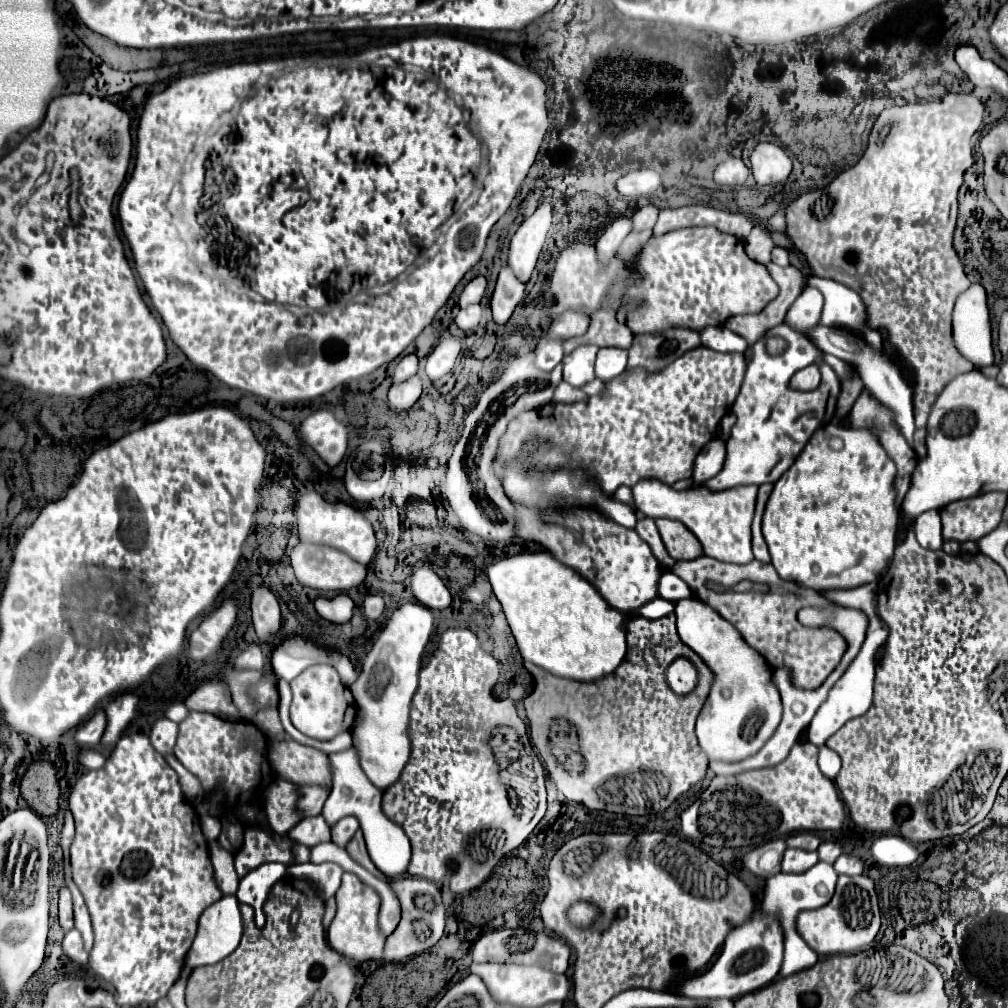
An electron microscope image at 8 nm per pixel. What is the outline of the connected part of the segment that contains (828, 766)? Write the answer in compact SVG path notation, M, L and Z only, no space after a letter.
M818 746L818 766L824 776L834 780L840 770L840 756L832 752L828 746Z

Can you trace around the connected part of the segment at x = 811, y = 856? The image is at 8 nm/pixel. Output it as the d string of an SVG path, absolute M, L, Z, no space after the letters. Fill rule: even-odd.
M788 848L784 852L784 858L782 858L782 872L798 872L800 874L800 872L812 868L816 862L818 862L818 854L816 852Z

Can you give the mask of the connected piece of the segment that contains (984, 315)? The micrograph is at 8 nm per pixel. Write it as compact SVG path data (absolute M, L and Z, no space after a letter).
M972 284L964 290L954 306L954 344L962 356L966 356L976 368L990 366L994 362L990 314L986 306L986 290L980 284Z

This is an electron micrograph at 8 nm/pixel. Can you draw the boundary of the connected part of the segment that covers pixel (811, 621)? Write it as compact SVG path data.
M802 608L798 612L798 620L804 626L832 626L846 638L864 638L868 630L868 616L856 608L840 608L840 610Z

